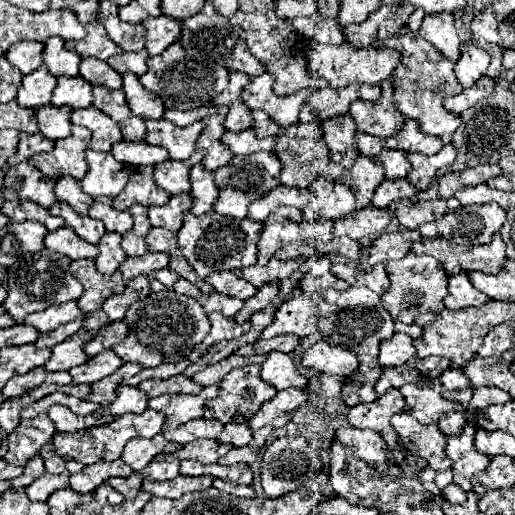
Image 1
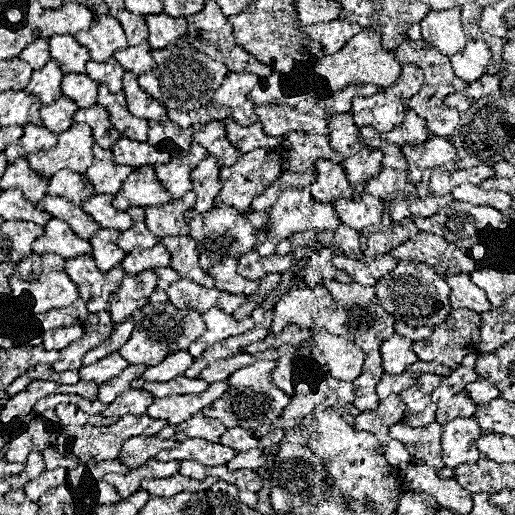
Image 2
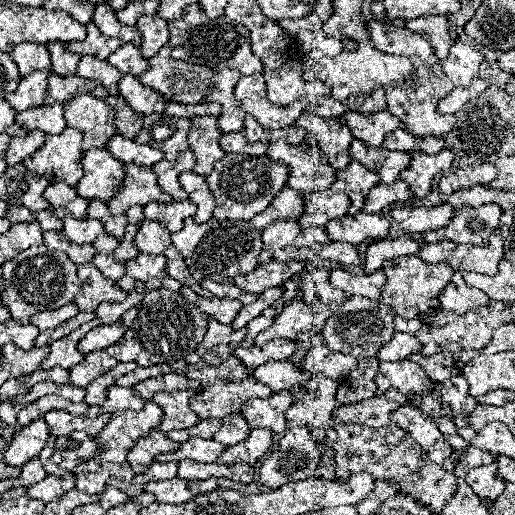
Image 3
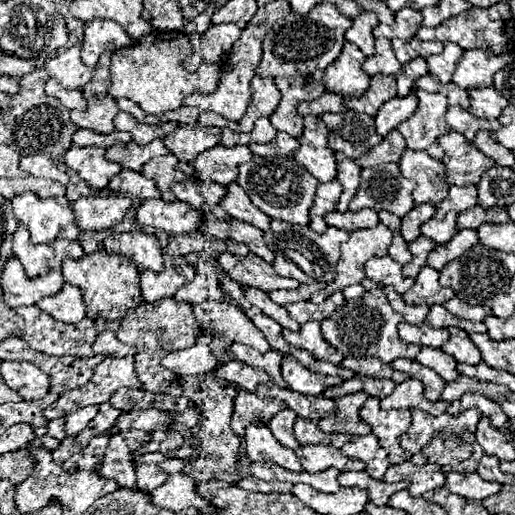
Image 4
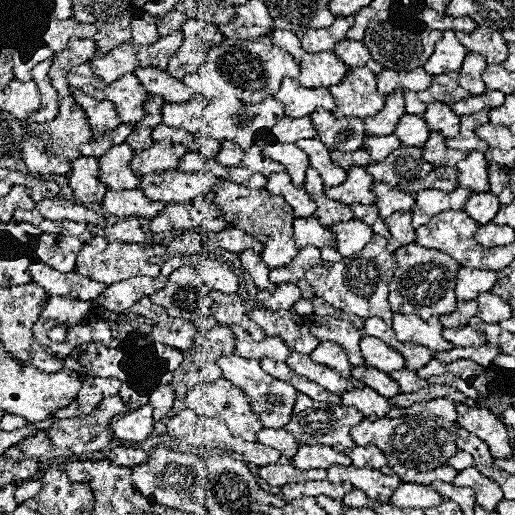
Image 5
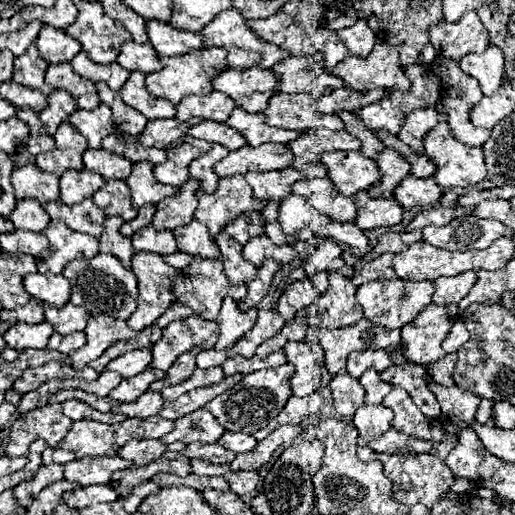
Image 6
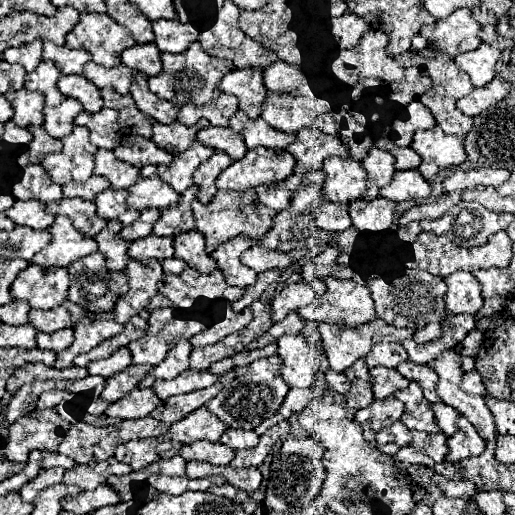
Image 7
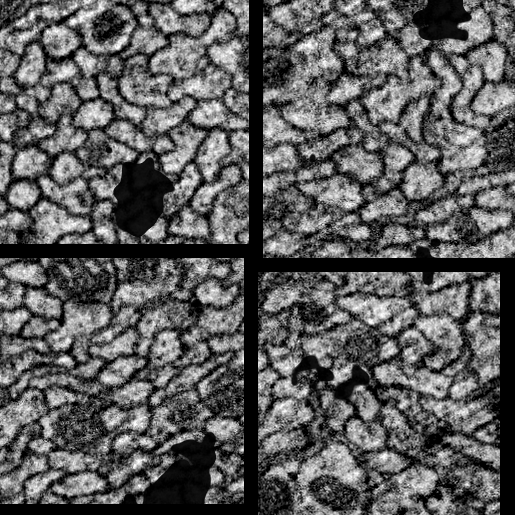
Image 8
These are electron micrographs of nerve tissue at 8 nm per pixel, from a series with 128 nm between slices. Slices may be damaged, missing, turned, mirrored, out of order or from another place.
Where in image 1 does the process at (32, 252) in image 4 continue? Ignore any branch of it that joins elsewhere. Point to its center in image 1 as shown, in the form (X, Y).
(456, 260)

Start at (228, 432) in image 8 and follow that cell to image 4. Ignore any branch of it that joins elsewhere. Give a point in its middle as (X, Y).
(280, 425)

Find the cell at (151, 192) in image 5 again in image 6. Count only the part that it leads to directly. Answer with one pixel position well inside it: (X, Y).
(322, 197)

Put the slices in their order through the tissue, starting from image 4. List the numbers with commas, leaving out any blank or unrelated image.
4, 3, 1, 2, 7, 6, 8, 5

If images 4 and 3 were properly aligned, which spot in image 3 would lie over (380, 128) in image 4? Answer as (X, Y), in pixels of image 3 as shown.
(132, 126)

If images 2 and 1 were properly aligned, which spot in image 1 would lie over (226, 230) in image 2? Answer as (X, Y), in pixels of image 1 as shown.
(226, 228)

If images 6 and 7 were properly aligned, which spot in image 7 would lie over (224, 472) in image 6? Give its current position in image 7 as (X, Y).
(227, 472)

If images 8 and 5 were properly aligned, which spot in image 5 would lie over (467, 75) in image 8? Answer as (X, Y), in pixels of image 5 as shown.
(52, 75)

